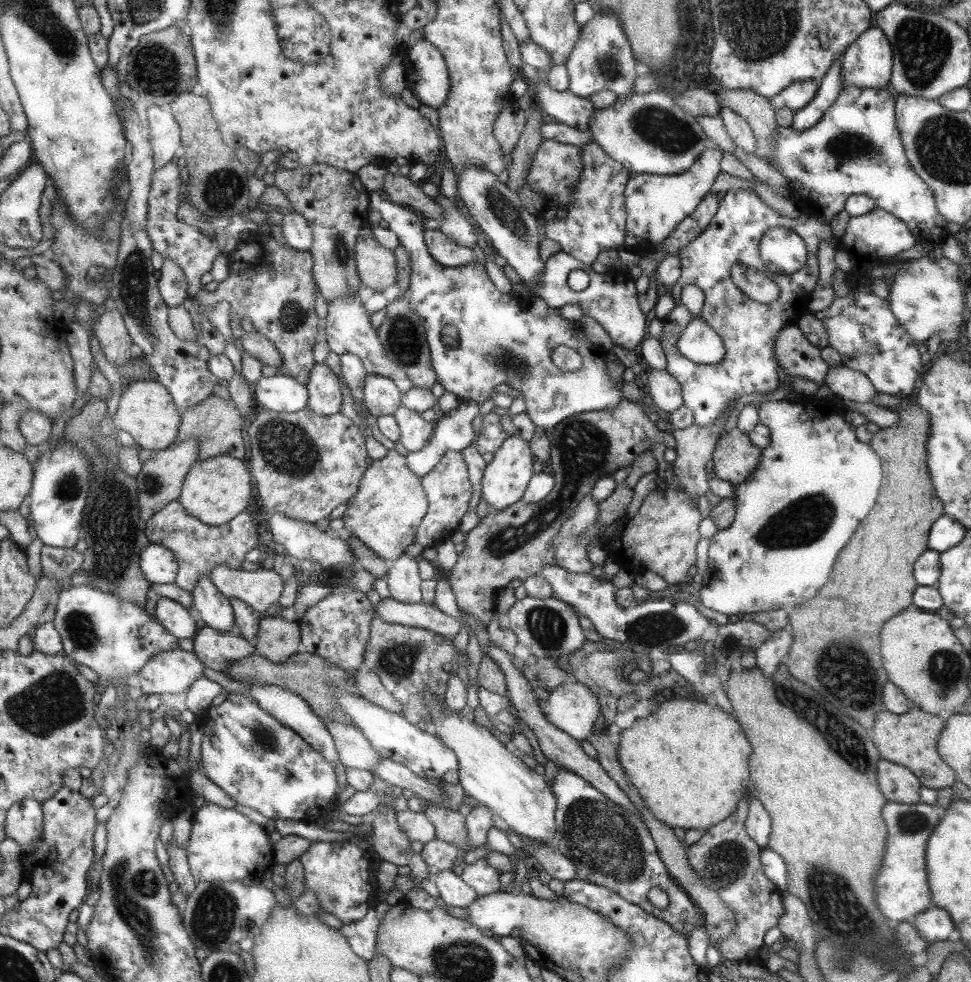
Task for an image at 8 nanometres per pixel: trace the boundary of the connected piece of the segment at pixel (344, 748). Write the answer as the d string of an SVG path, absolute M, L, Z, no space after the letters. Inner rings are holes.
M323 720L327 732L334 739L342 764L349 768L368 770L374 774L376 763L382 761L382 754L351 724L341 724L335 720Z

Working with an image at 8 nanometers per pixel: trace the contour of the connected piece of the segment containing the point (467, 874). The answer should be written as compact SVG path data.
M482 858L468 864L461 877L470 888L478 892L478 895L484 896L504 889L504 885L500 883L500 875L498 869Z

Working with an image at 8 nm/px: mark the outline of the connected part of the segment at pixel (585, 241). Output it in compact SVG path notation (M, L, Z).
M596 143L582 147L583 175L575 195L571 196L568 213L564 218L546 214L546 238L560 243L562 252L575 260L591 265L603 251L617 250L628 242L626 189L630 174L626 168L607 156Z

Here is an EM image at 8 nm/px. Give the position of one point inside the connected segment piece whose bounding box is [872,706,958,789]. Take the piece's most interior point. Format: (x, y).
(911, 739)

